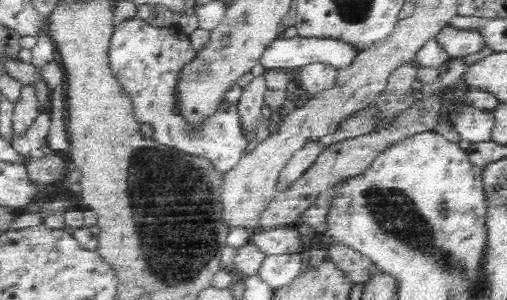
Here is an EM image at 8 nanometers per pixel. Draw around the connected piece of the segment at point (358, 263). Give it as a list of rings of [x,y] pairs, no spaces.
[[[334,244],[329,247],[328,256],[353,280],[354,284],[368,282],[378,270],[369,257],[343,244]]]

